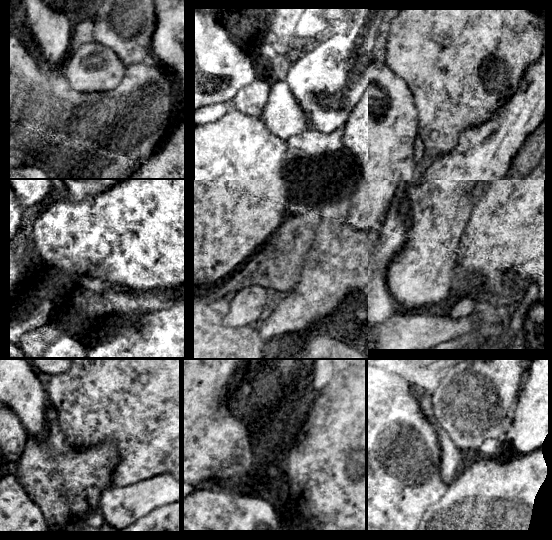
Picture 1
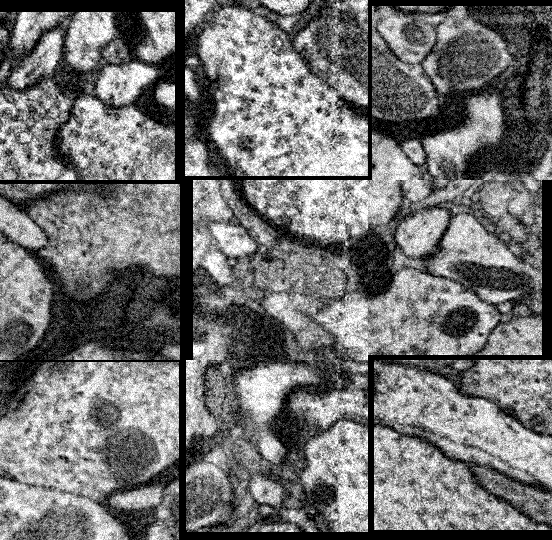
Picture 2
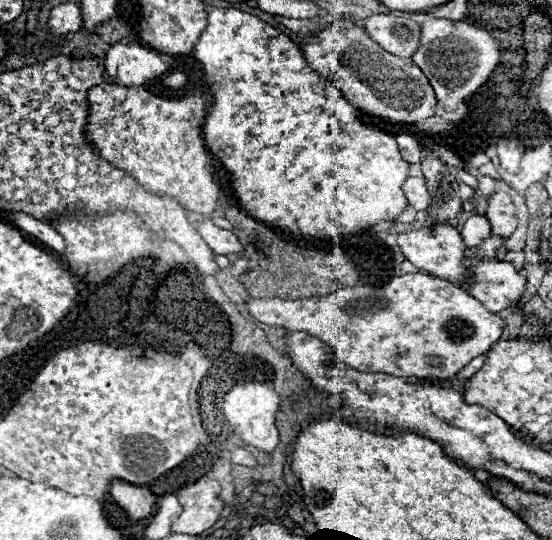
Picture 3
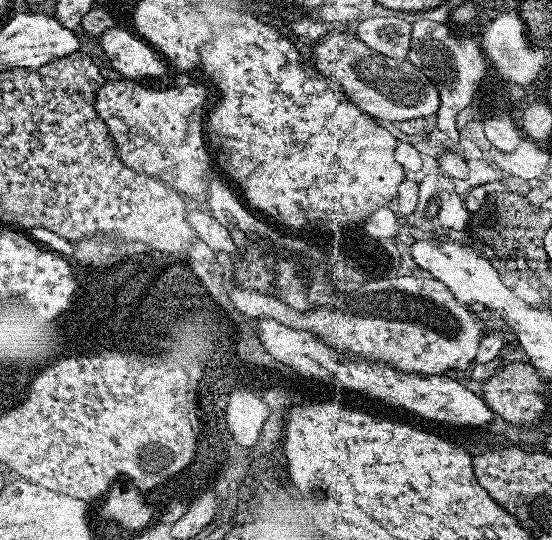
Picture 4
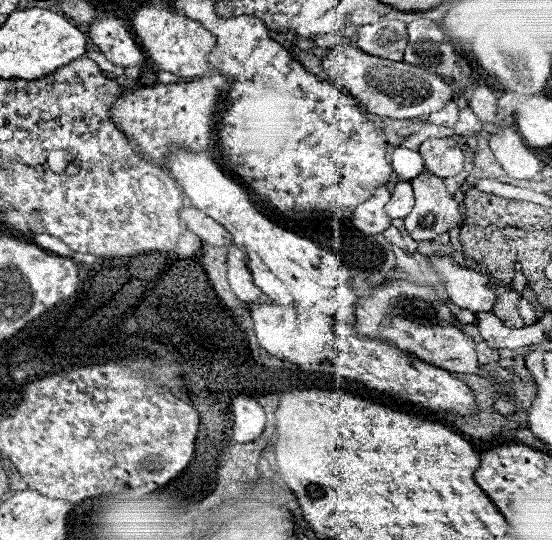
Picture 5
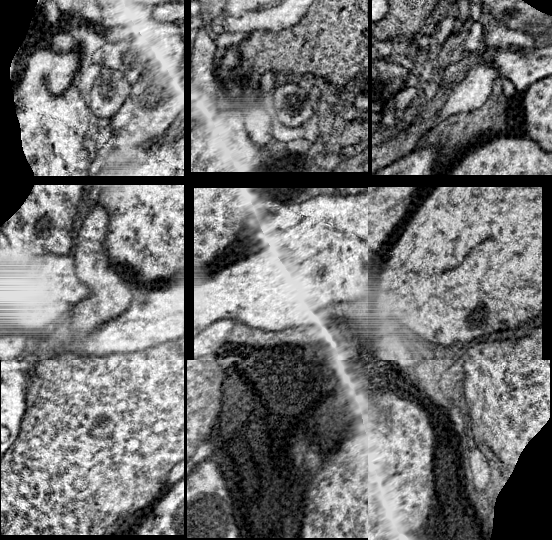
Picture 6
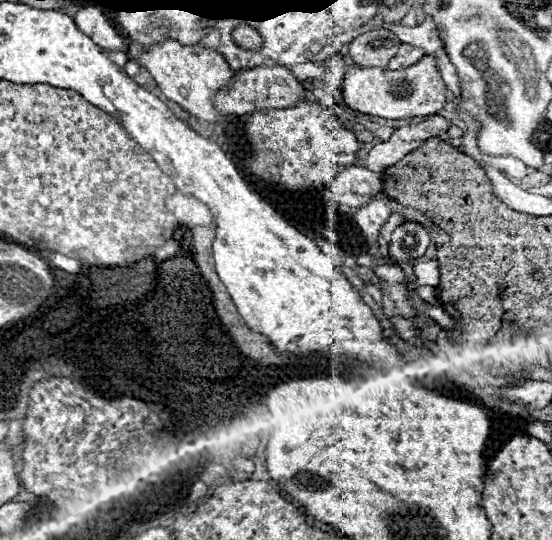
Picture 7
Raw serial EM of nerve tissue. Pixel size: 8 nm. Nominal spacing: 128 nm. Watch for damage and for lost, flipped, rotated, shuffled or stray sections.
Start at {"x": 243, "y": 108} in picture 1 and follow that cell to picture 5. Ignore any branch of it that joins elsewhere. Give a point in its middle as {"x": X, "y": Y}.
{"x": 401, "y": 203}

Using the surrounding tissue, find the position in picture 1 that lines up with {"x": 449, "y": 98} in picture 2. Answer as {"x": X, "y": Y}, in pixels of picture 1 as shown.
{"x": 164, "y": 54}

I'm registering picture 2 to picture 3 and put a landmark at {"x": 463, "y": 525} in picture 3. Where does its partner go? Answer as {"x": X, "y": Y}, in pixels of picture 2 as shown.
{"x": 468, "y": 514}

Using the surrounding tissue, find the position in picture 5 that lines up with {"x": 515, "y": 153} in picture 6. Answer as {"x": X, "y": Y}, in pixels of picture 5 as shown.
{"x": 460, "y": 454}

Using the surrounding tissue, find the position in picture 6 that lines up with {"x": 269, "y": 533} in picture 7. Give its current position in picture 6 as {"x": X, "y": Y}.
{"x": 513, "y": 371}

